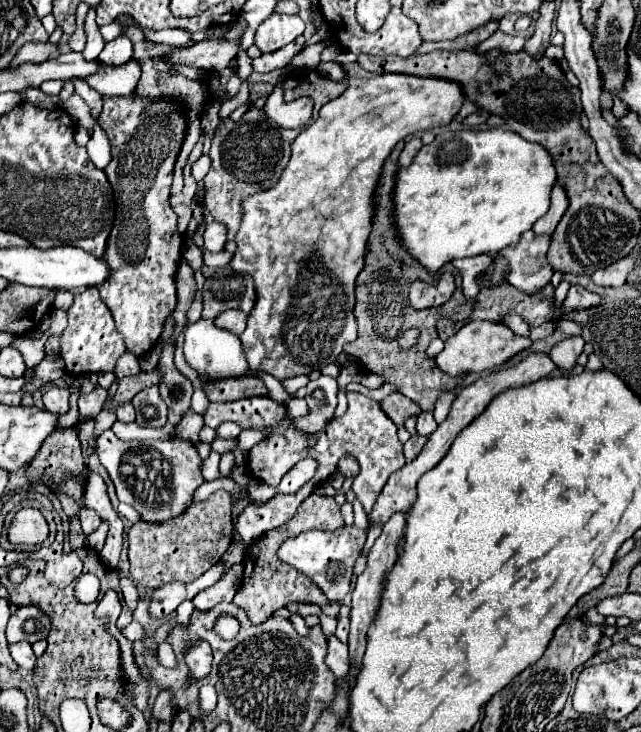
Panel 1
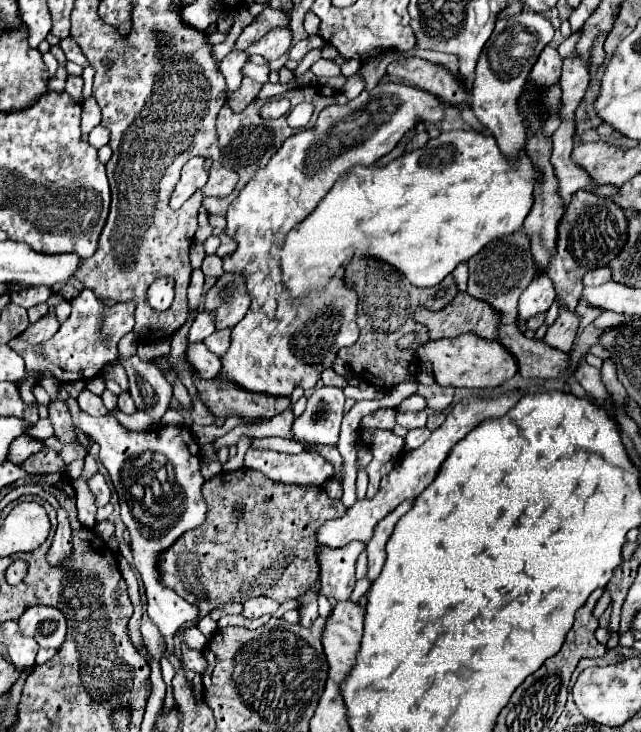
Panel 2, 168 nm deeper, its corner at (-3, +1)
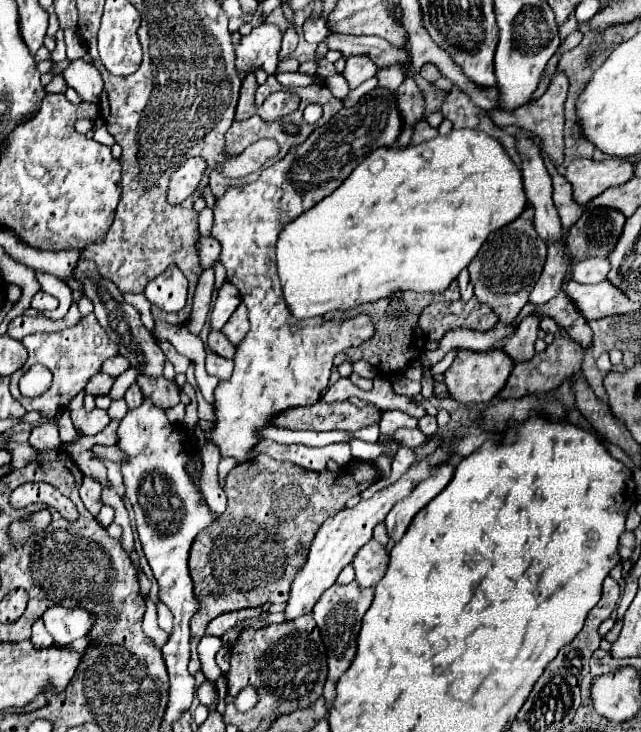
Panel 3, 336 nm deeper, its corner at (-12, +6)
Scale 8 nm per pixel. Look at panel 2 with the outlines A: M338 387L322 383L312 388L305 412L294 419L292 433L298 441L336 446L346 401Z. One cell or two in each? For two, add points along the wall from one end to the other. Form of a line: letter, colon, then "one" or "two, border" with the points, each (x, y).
A: one

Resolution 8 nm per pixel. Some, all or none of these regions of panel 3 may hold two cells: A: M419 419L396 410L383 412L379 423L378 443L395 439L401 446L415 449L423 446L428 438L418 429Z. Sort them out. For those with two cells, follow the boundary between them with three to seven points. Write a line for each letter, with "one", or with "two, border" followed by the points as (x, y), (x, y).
A: two, border (417, 427), (411, 429), (401, 428), (391, 435), (382, 435), (380, 437)

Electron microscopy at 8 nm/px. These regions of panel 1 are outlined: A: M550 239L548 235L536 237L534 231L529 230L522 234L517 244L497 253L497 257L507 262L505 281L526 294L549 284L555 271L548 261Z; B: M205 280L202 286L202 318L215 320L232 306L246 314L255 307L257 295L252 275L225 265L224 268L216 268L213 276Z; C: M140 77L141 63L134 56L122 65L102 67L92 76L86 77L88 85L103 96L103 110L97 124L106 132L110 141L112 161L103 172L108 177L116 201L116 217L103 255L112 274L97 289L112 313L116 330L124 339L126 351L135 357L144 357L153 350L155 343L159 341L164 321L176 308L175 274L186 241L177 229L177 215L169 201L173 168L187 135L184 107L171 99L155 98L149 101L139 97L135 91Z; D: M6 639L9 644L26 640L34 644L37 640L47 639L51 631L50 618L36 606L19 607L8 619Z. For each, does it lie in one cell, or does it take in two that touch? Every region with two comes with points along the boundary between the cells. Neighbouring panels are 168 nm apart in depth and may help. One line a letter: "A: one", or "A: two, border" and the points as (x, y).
A: one
B: one
C: two, border (134, 93), (132, 92), (129, 95), (105, 95), (103, 97)
D: one

